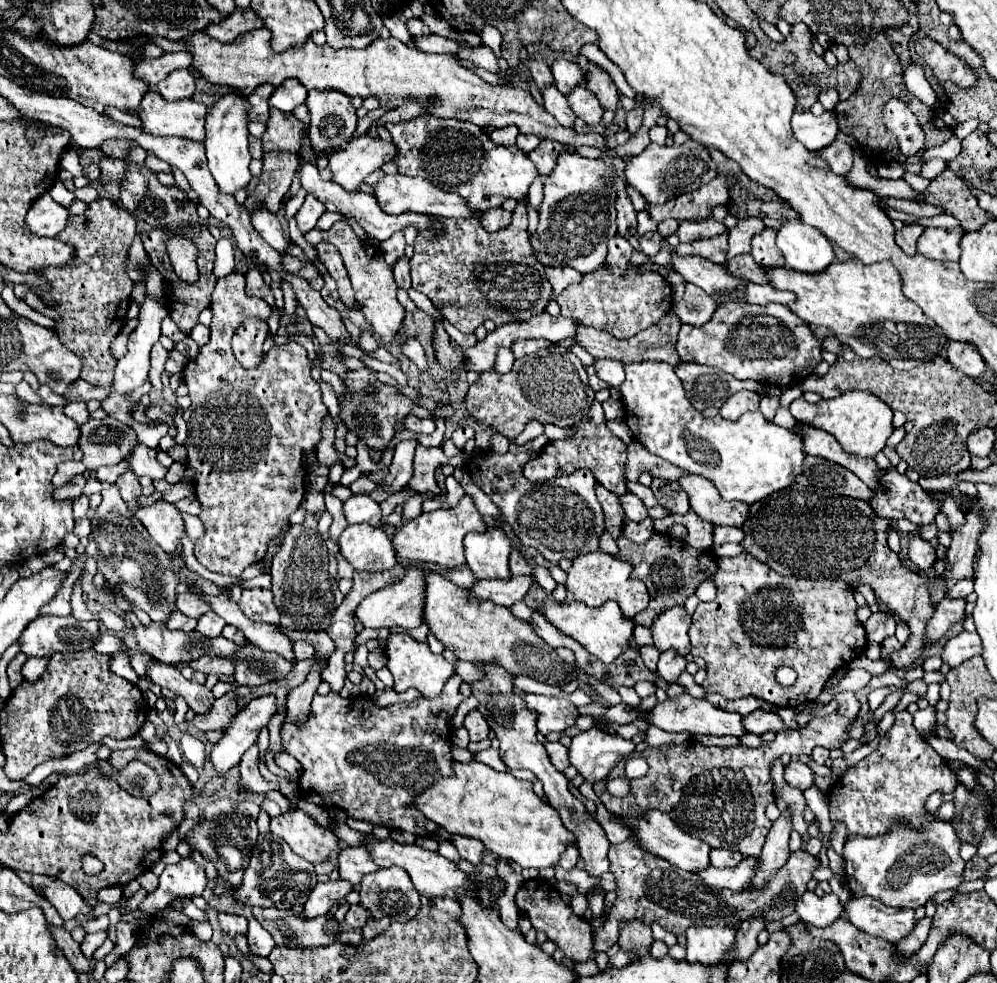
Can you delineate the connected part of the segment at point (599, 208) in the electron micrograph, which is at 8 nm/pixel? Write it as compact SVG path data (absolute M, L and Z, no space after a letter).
M560 153L556 167L548 177L544 177L544 199L538 207L538 227L530 235L532 255L546 267L574 267L580 273L592 273L606 261L608 239L616 235L616 193L606 187L606 179L616 179L616 171L602 159L586 159L578 153Z

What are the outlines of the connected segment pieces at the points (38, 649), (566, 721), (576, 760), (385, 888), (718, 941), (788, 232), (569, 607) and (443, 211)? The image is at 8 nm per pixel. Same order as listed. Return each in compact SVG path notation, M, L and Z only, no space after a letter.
M40 615L20 637L20 651L28 657L50 657L58 651L90 649L98 639L96 621L76 621L72 615Z
M526 693L524 701L528 707L540 713L538 717L538 731L540 733L564 733L566 729L576 725L578 709L566 701L566 699L554 699L554 697L542 697Z
M592 727L572 737L570 763L586 781L596 783L600 779L606 779L608 771L616 767L620 759L628 757L634 751L634 741L620 735L610 735L600 727Z
M400 867L378 869L376 873L364 875L360 881L360 903L370 911L370 921L362 927L362 937L372 939L376 933L386 929L394 921L408 921L420 909L420 893L412 887L412 881Z
M690 927L686 931L686 961L714 965L732 947L736 931L730 927Z
M798 219L780 225L776 247L786 257L786 267L804 273L820 273L834 261L834 249L828 239L816 227L808 227Z
M542 599L540 601L540 613L564 635L576 639L580 645L584 645L594 657L598 657L604 663L612 663L624 647L628 647L634 631L634 623L630 619L624 619L620 607L616 603L608 601L598 609L592 609L584 603L558 603L554 599Z
M400 173L384 175L372 189L374 189L374 197L378 199L380 209L388 215L400 215L406 211L414 211L414 213L430 213L430 215L454 217L454 219L458 219L458 217L480 217L474 211L468 211L468 205L464 203L464 199L460 199L460 195L446 193L446 191L434 187L432 183L428 183L426 179L404 177Z

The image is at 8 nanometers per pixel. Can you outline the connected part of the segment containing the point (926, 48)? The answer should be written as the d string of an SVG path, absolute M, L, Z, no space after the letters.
M916 39L916 53L922 57L922 63L924 63L926 67L930 67L930 69L934 71L936 79L940 79L940 81L954 81L954 83L960 85L960 87L970 87L970 85L974 85L976 79L978 79L978 77L976 77L976 71L974 71L966 61L958 59L954 53L946 51L940 43L936 43L936 41L932 41L932 39Z

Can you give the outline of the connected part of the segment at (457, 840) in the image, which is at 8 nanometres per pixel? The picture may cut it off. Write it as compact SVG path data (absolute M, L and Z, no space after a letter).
M452 837L452 845L458 849L460 857L466 859L466 861L470 861L472 865L480 863L480 855L486 849L480 841L470 839L470 837Z

